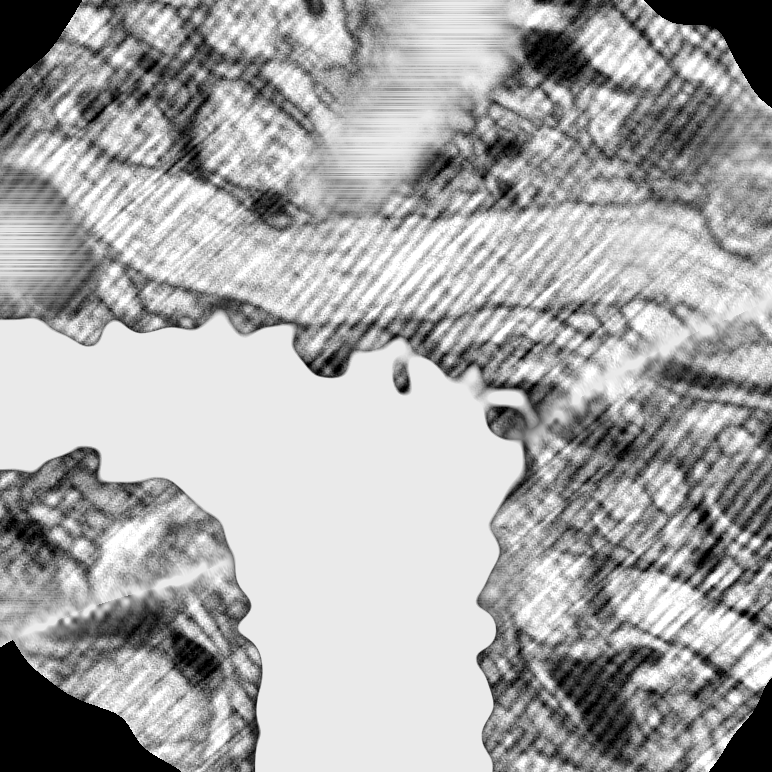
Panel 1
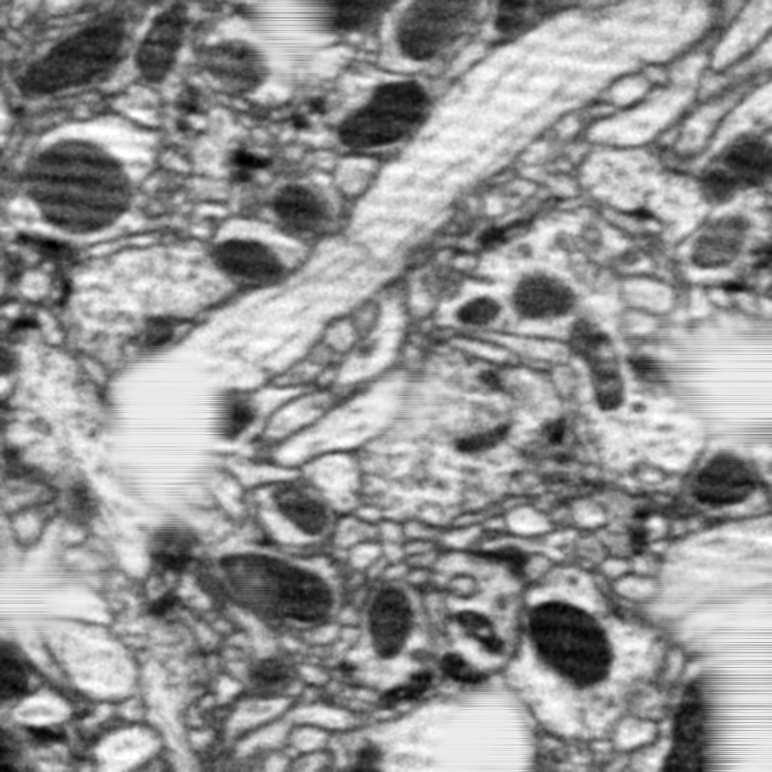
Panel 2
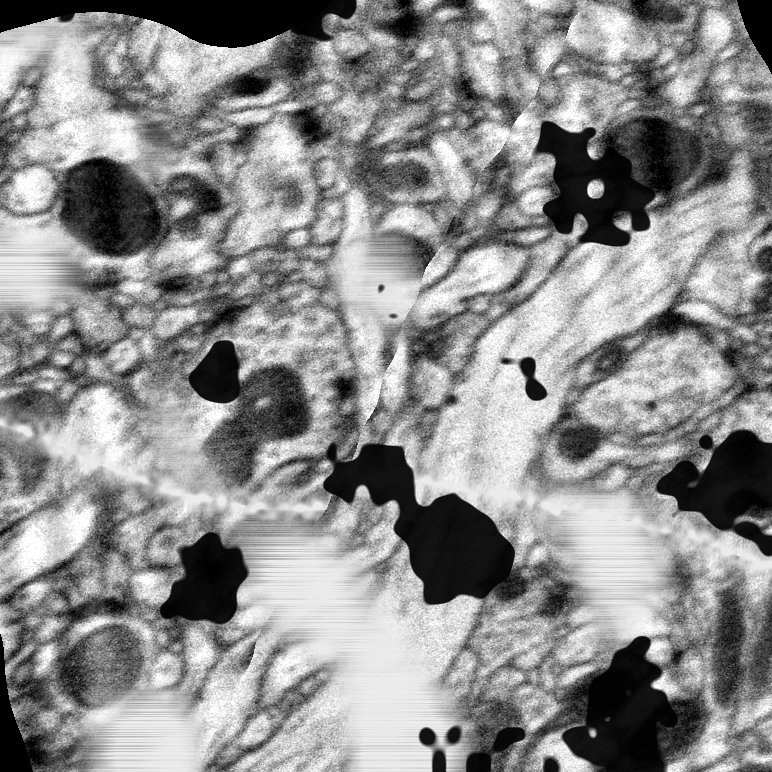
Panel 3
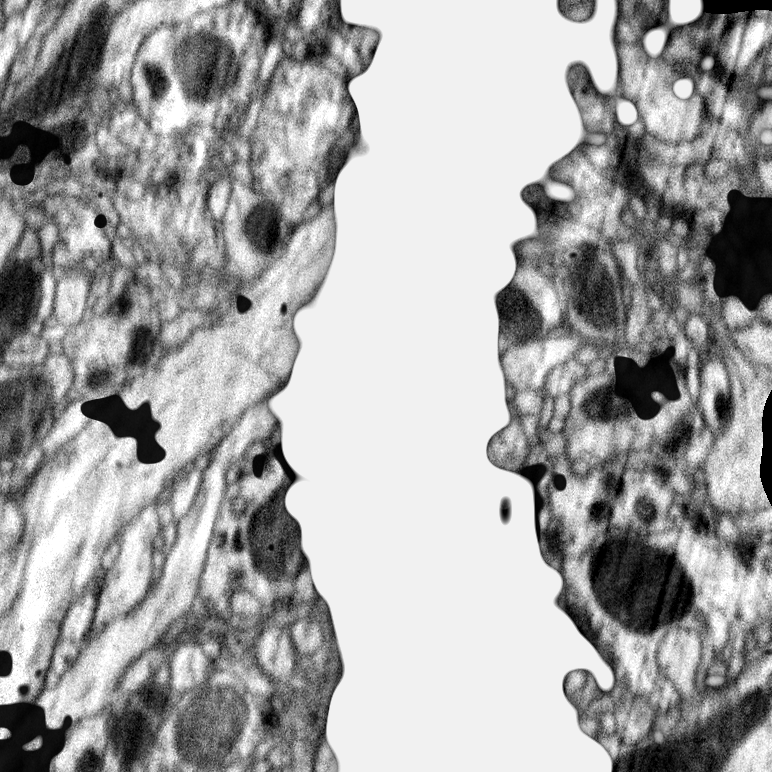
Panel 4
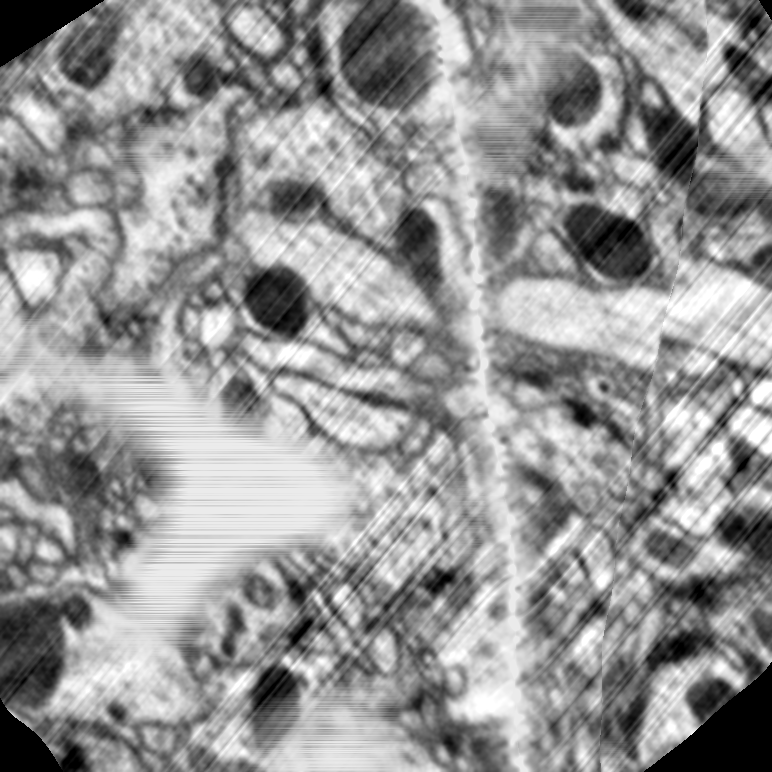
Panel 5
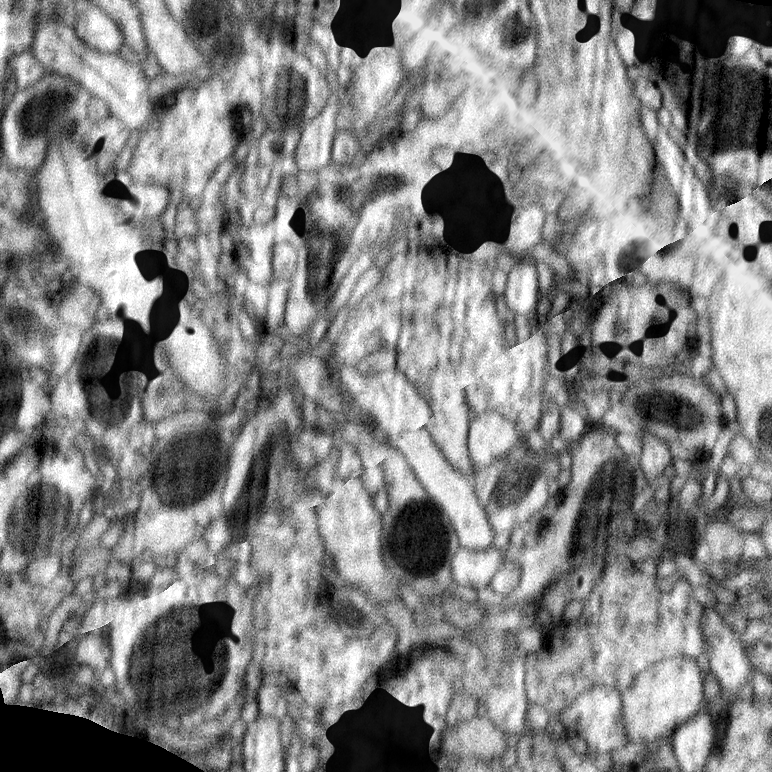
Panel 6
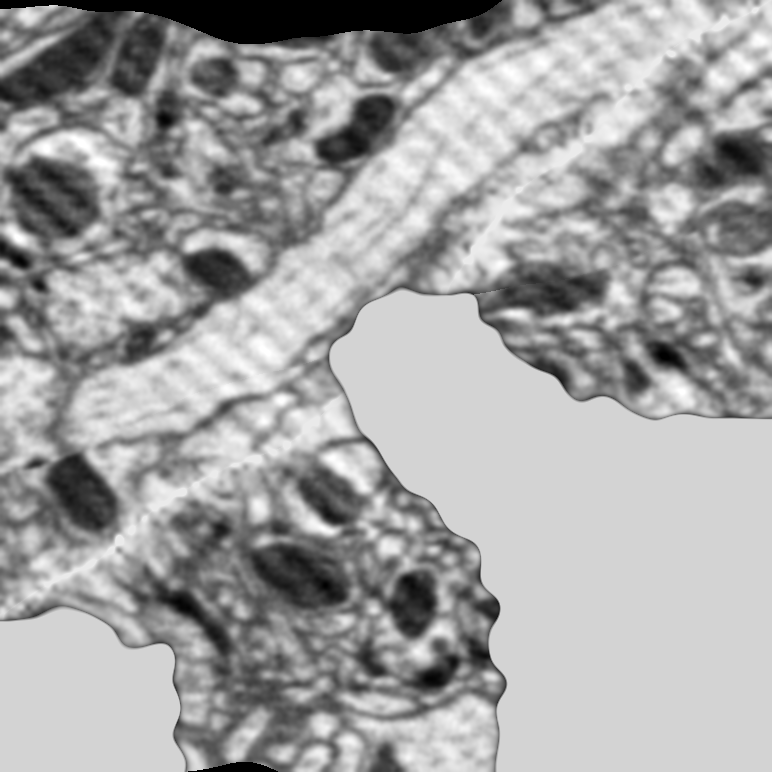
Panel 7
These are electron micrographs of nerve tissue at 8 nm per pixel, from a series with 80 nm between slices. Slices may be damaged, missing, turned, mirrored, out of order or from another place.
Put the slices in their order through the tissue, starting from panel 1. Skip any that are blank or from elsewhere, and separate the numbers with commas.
1, 3, 4, 7, 2, 5, 6

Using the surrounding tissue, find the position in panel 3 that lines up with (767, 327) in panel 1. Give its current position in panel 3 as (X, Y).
(265, 720)

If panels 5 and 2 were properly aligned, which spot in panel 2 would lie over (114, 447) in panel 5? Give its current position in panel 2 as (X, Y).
(264, 630)

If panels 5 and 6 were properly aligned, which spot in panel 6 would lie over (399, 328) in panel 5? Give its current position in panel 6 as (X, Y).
(310, 464)

